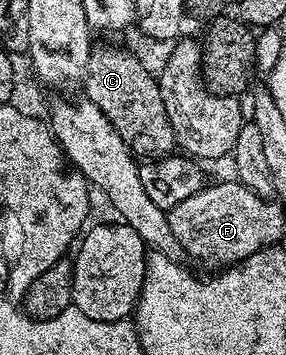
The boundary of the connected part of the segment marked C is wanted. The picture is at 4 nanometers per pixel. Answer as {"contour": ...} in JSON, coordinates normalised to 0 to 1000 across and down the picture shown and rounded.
{"contour":[[[336,127],[318,144],[318,163],[304,172],[304,203],[287,223],[283,239],[304,251],[301,285],[339,293],[353,315],[409,361],[409,383],[437,394],[437,406],[486,451],[538,451],[566,445],[615,420],[612,375],[605,361],[584,346],[584,318],[577,315],[577,282],[563,282],[556,256],[556,223],[538,206],[514,200],[514,186],[472,152],[455,152],[444,141],[427,141],[416,130],[346,130]]]}

